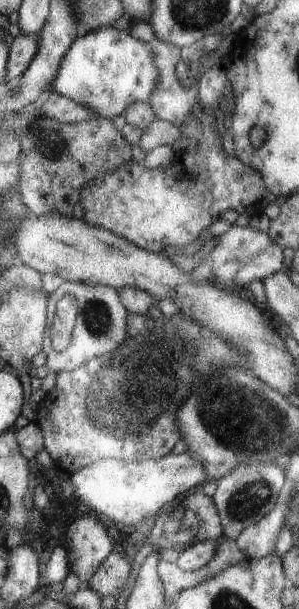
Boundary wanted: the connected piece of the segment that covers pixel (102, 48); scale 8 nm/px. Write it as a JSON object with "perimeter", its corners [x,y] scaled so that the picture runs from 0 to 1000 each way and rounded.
{"perimeter":[[[331,44],[268,56],[227,79],[204,97],[191,122],[164,138],[157,151],[174,151],[237,163],[244,167],[291,176],[314,192],[375,197],[408,189],[418,179],[448,167],[492,167],[502,154],[522,146],[528,112],[515,107],[502,72],[441,62],[421,46]]]}

